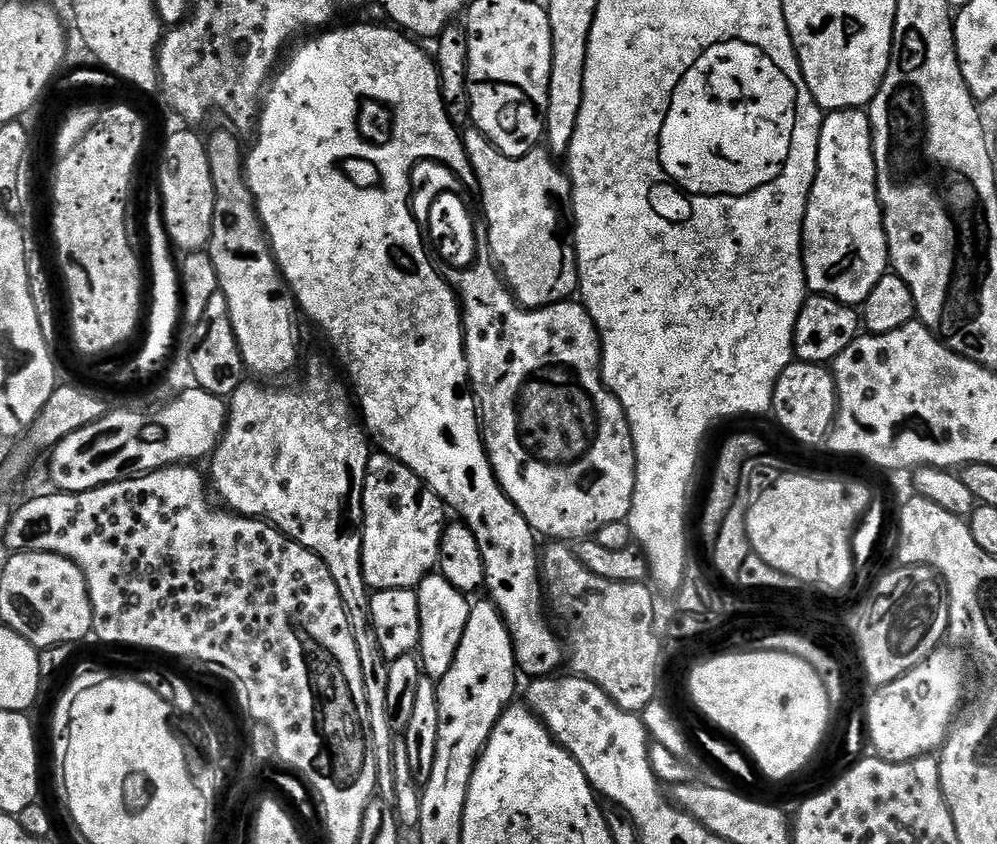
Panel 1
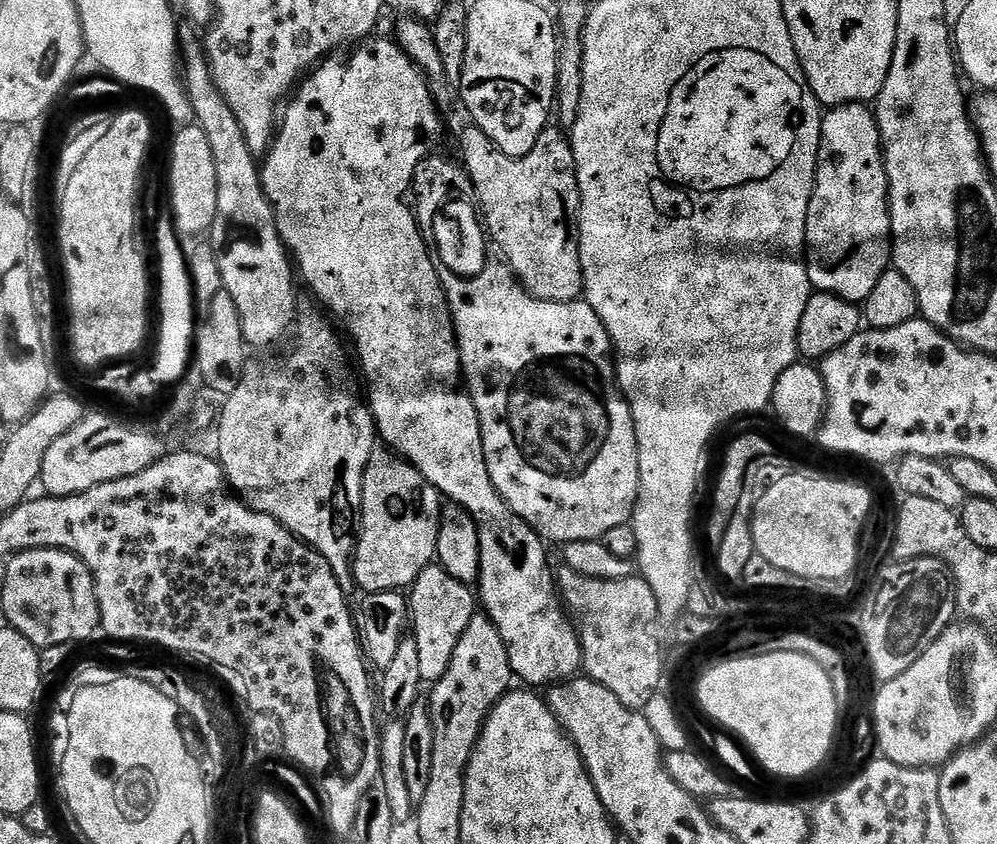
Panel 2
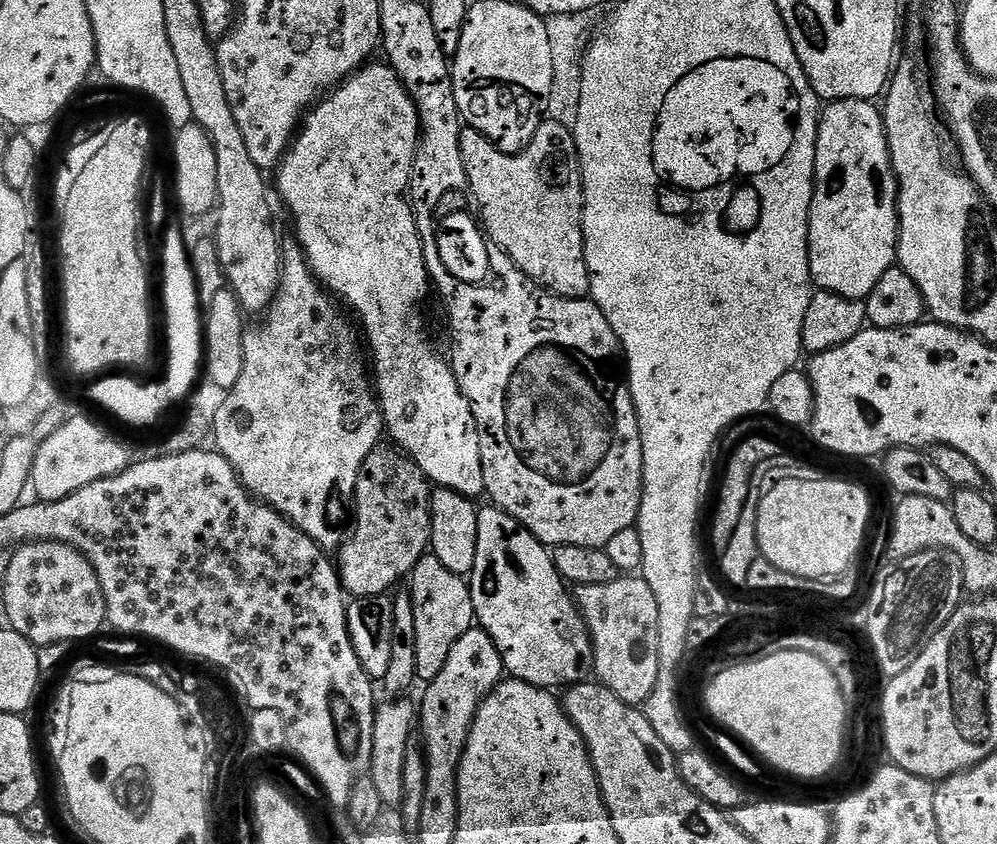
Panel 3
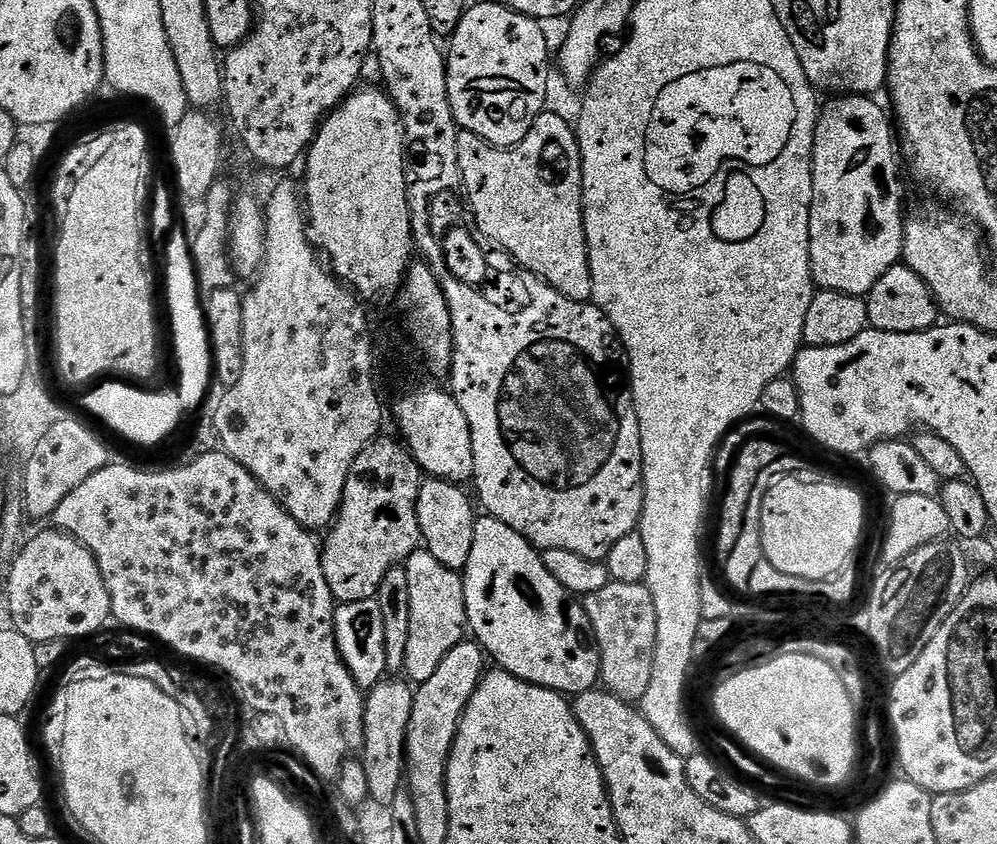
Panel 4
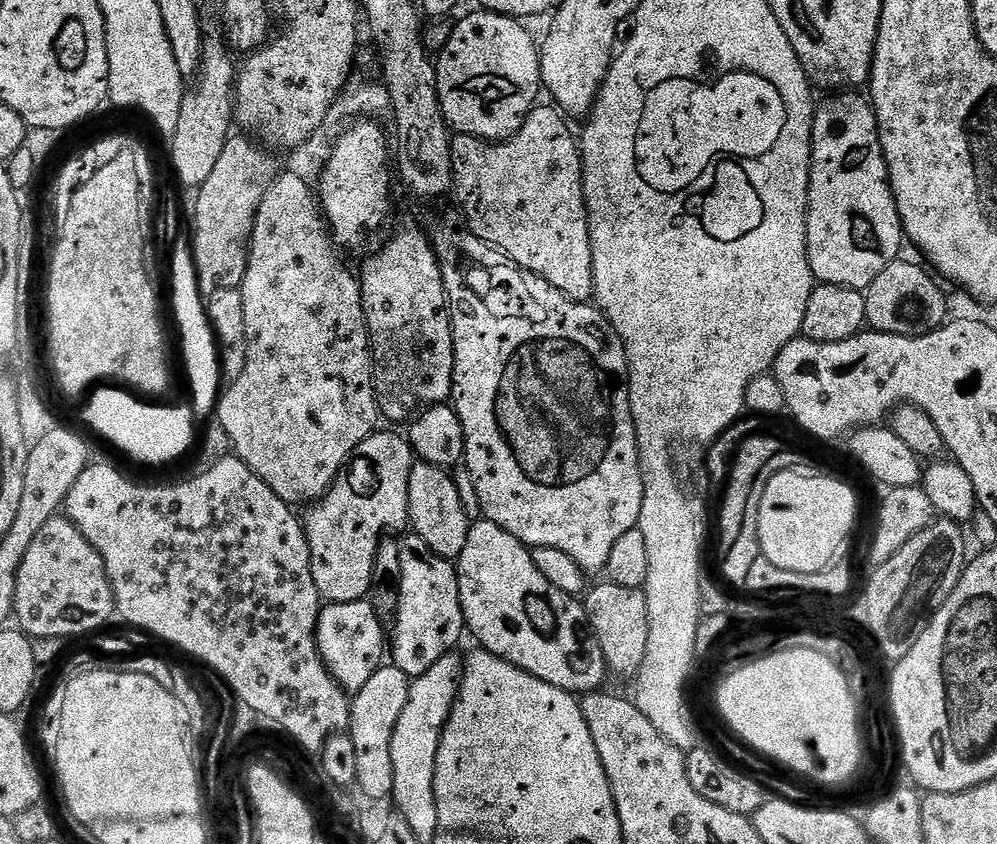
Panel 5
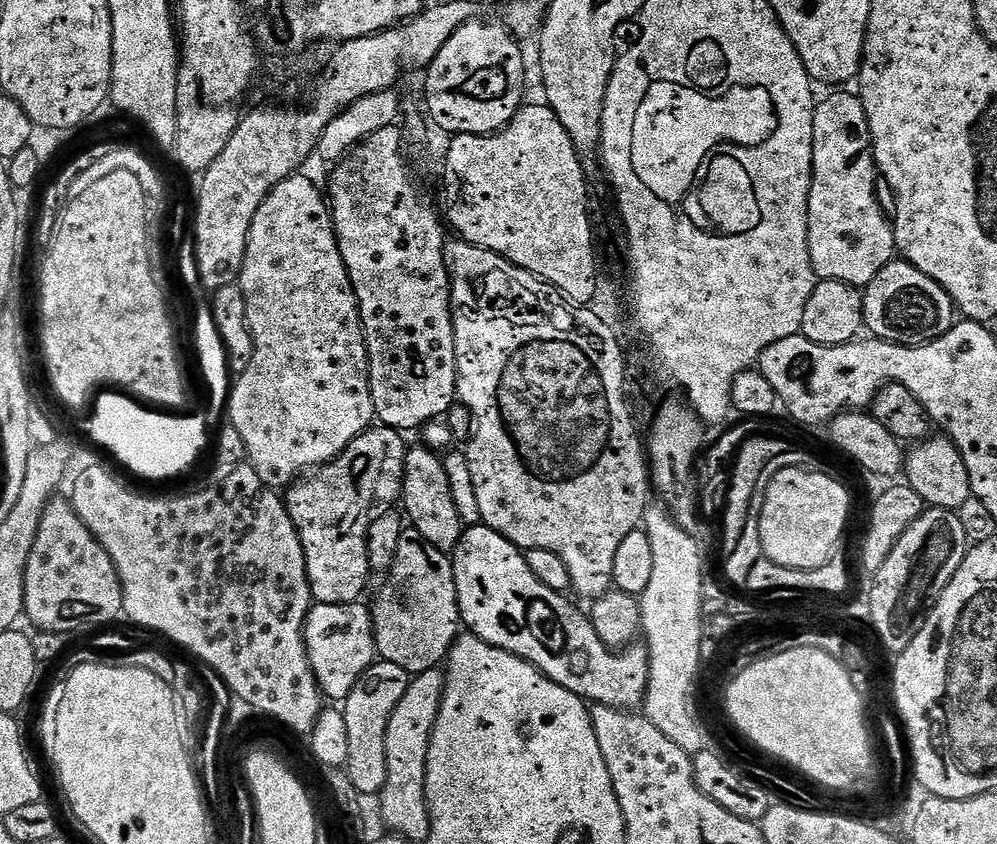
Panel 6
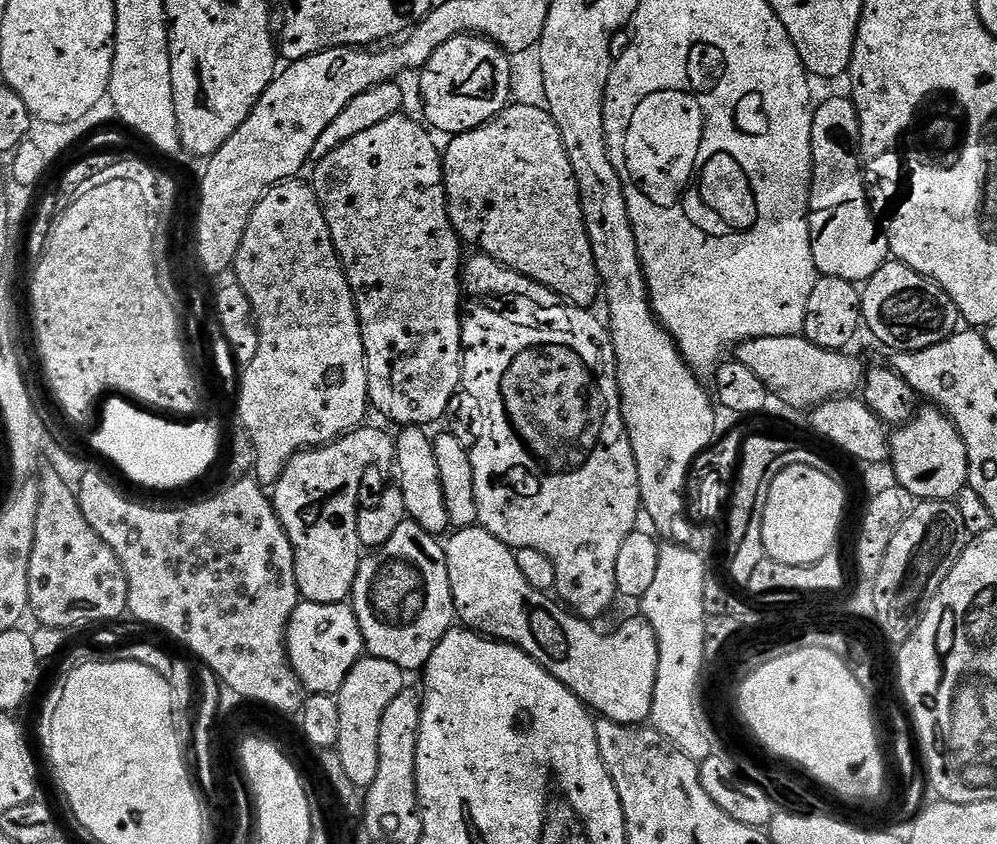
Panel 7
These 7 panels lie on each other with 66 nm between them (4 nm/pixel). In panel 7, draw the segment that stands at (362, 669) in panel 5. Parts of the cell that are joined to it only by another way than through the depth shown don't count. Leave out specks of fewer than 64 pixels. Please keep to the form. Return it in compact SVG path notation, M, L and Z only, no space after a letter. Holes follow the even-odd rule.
M304 600L294 610L288 623L288 665L300 679L300 685L308 694L336 696L346 682L350 670L365 655L366 649L358 618L351 603L319 604Z

